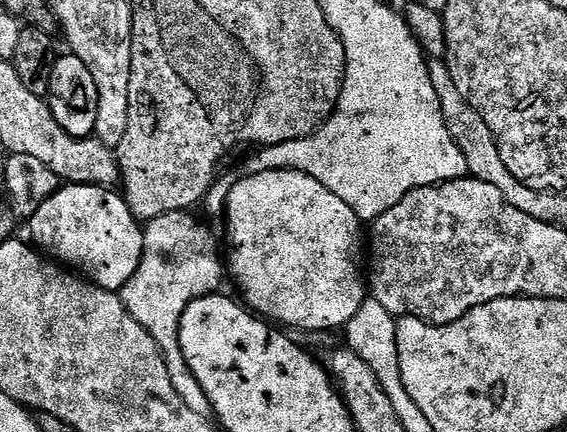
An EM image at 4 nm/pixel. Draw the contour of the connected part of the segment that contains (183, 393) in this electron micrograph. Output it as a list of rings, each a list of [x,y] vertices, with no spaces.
[[[189,211],[169,212],[160,218],[145,221],[140,266],[136,266],[136,274],[132,274],[120,295],[130,317],[157,342],[178,397],[188,406],[188,410],[206,416],[206,396],[182,360],[178,326],[184,310],[192,301],[219,291],[218,283],[222,276],[224,280],[224,264],[218,261],[213,234],[190,215]]]

